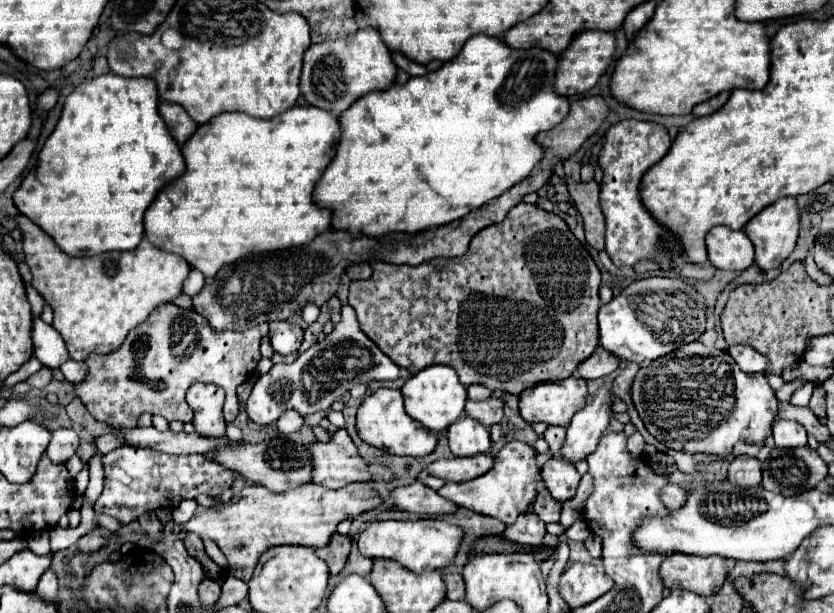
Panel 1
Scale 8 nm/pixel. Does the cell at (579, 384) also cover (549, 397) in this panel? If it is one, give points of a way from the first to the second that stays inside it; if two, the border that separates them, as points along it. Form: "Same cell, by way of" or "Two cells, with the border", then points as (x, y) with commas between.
Same cell, by way of (569, 393)

